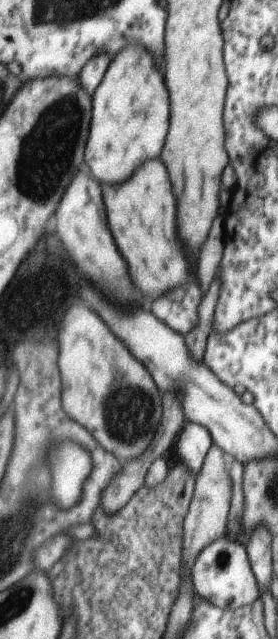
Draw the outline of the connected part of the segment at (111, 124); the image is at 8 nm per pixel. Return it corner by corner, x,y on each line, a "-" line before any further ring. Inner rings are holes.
131,47
115,55
93,93
92,134
87,165
101,183
125,183
149,159
157,159
169,129
169,93
163,75
155,69
143,47

